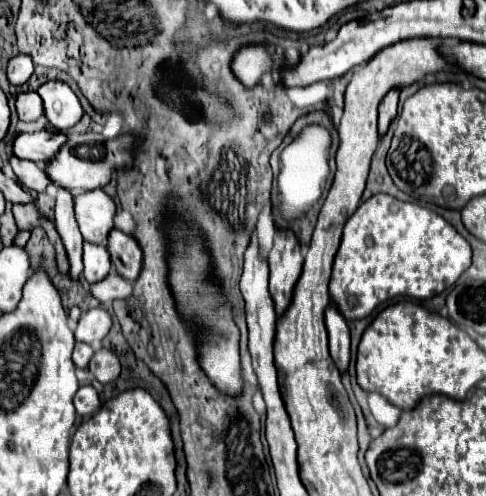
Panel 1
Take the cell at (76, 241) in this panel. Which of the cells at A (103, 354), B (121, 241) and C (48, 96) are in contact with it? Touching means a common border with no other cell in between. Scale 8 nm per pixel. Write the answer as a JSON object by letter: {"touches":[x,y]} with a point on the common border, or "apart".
{"A":"apart","B":"apart","C":"apart"}

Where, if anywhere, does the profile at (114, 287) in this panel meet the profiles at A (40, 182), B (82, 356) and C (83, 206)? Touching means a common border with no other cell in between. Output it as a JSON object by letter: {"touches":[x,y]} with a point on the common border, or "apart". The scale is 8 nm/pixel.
{"A":"apart","B":"apart","C":"apart"}

